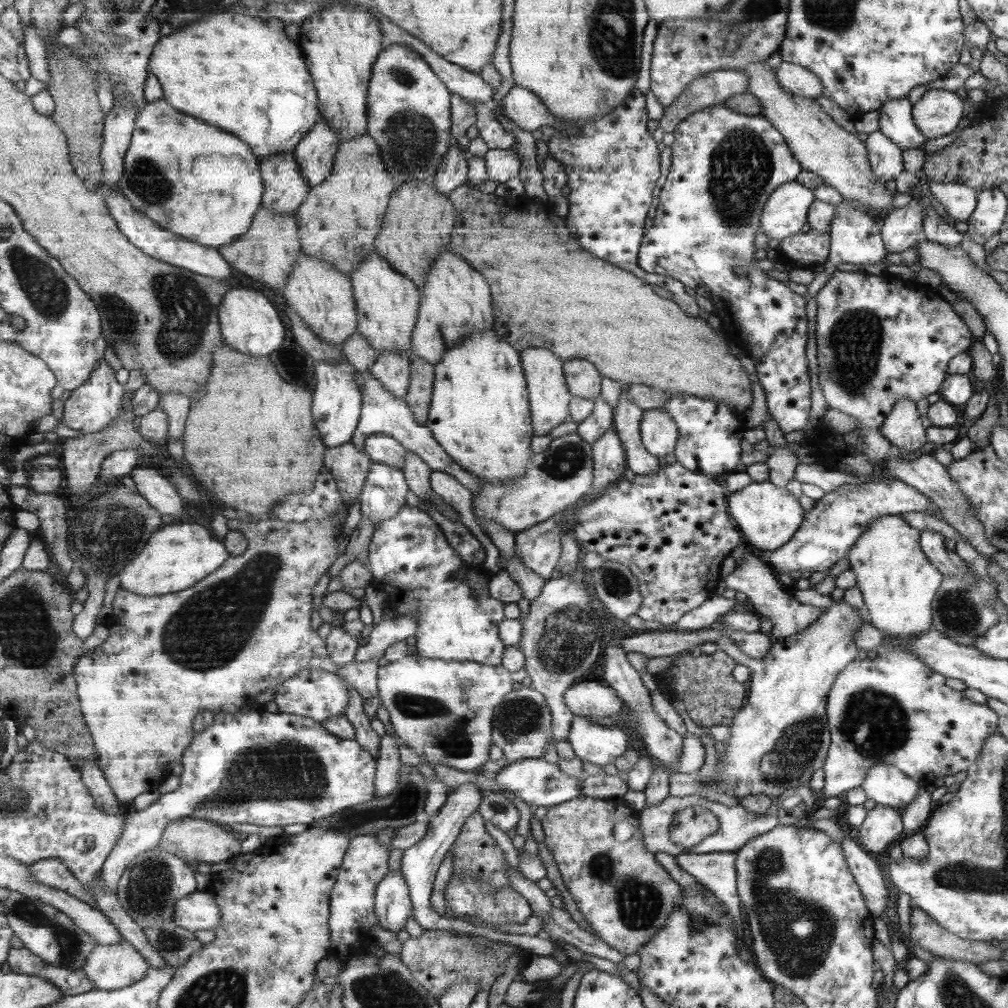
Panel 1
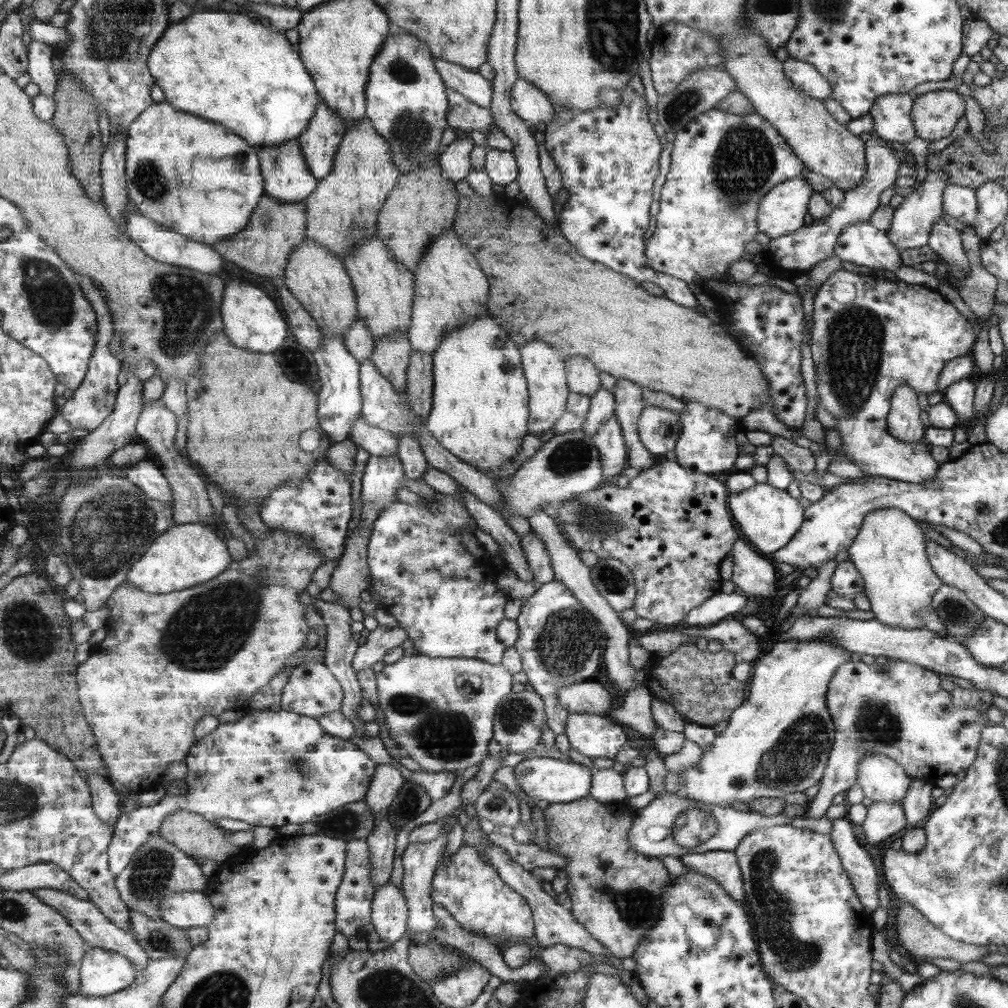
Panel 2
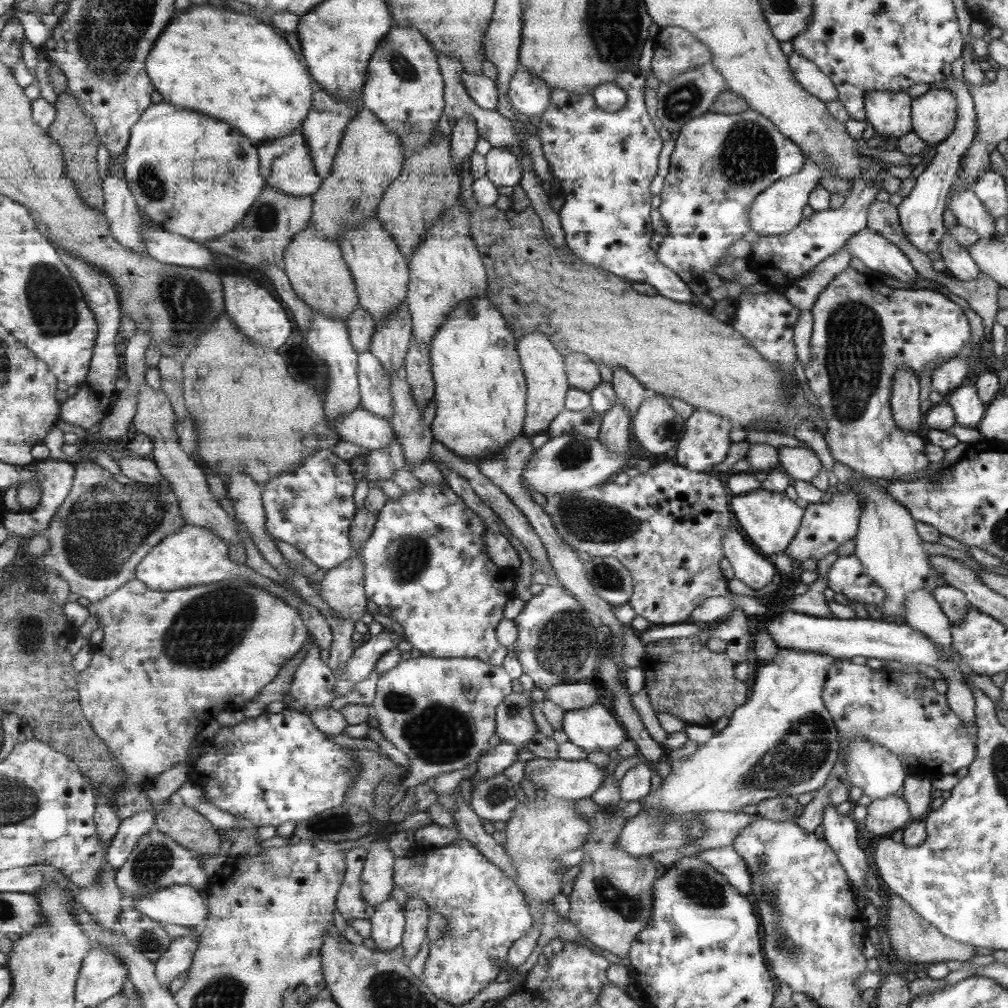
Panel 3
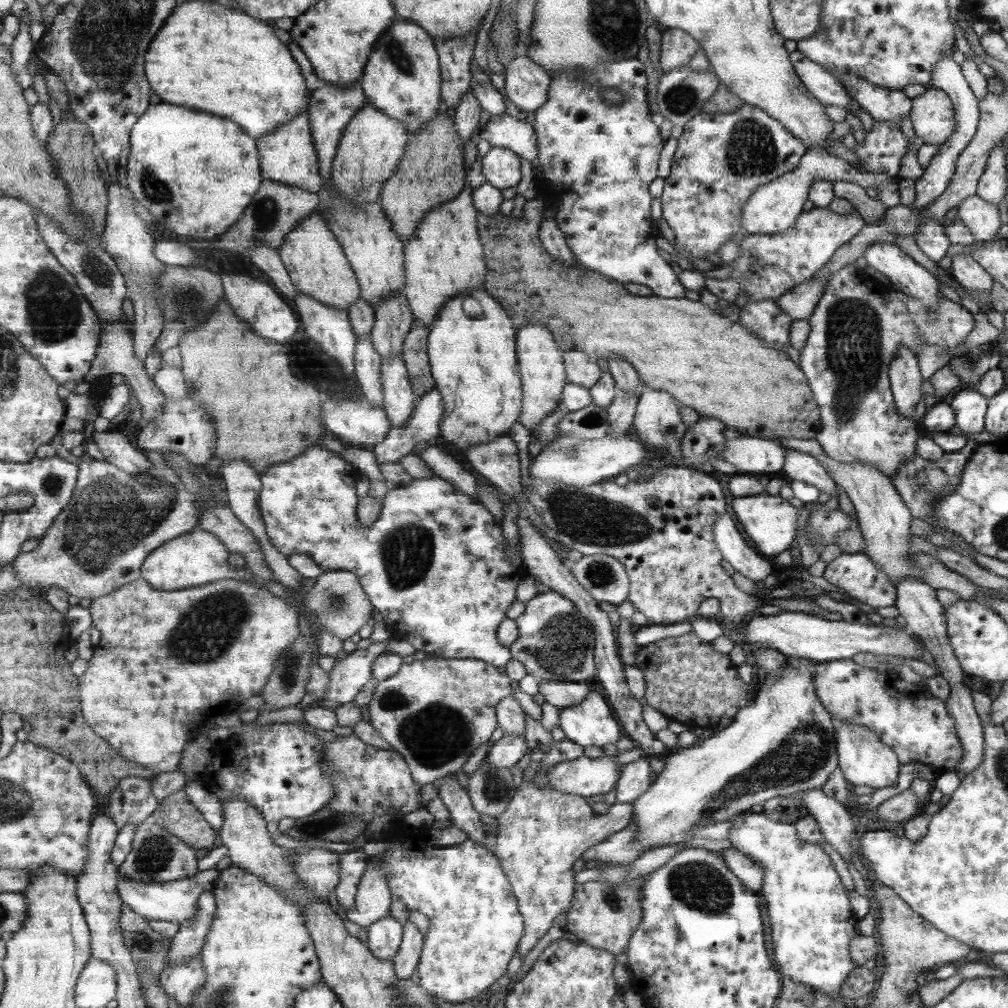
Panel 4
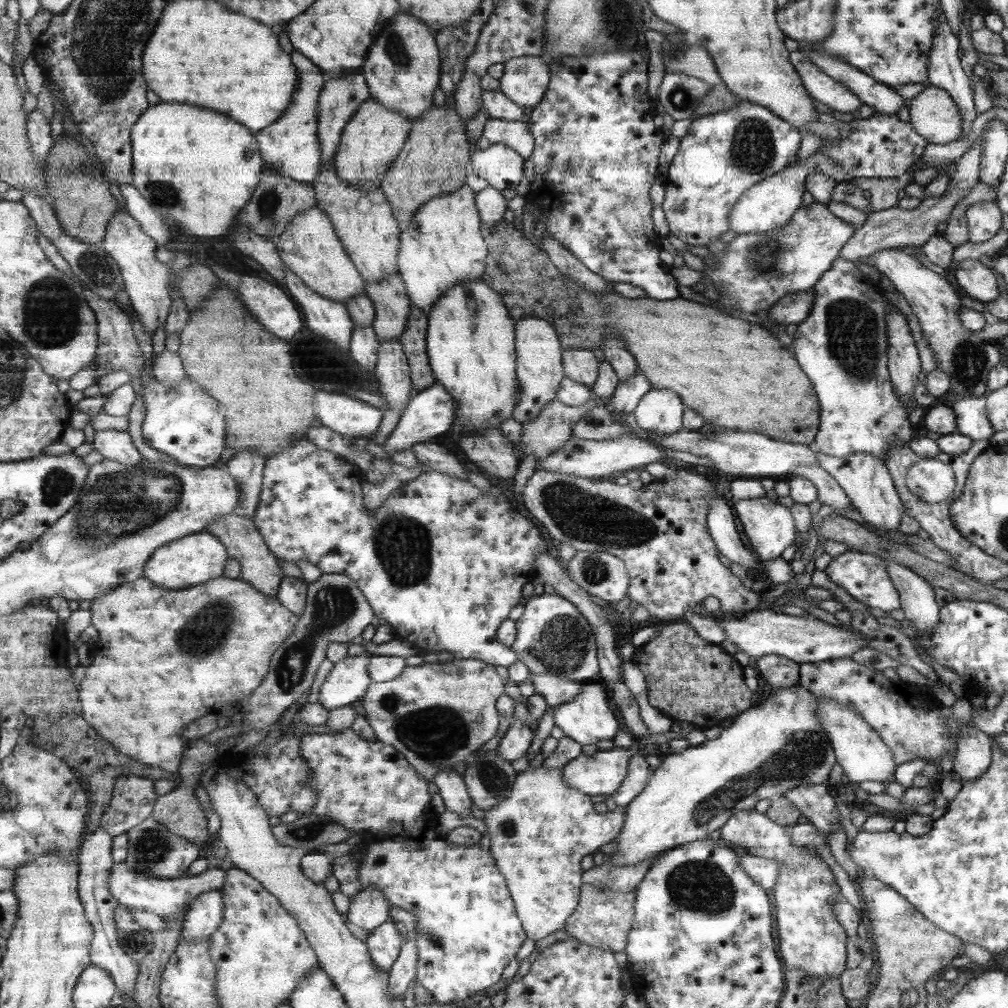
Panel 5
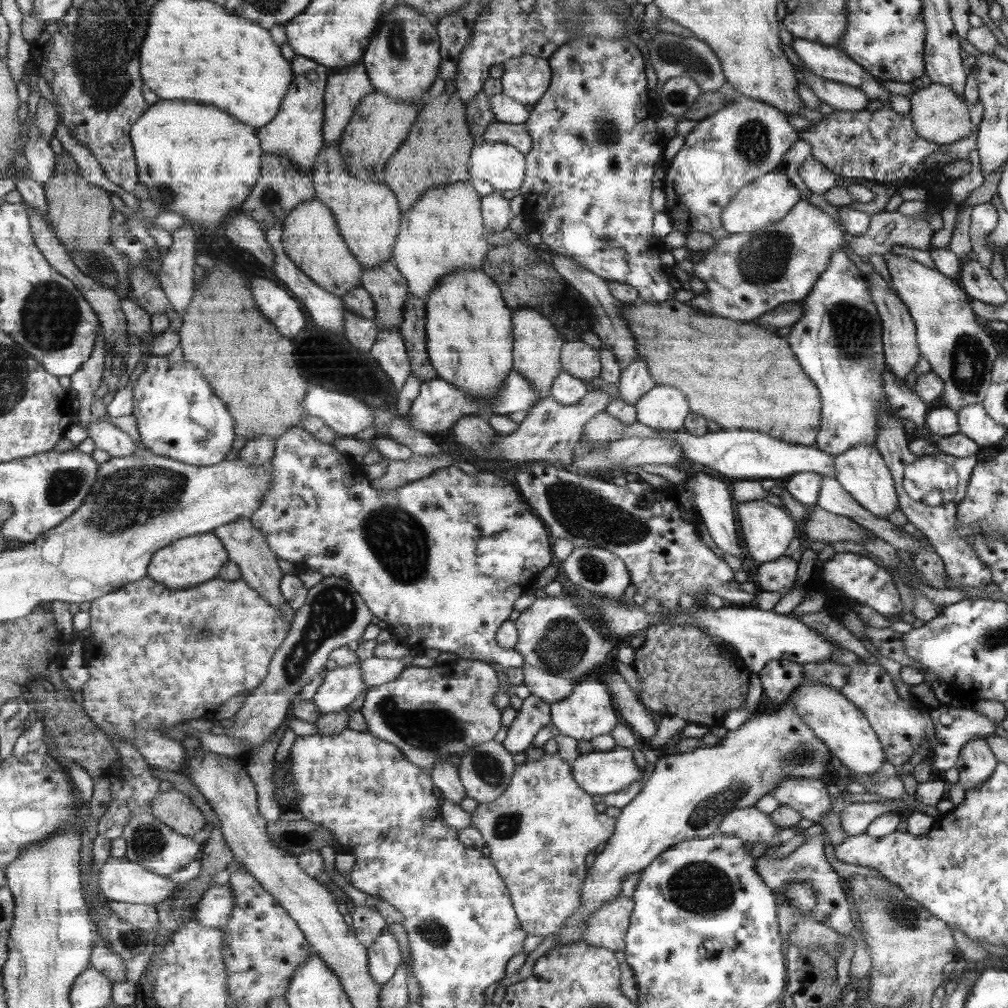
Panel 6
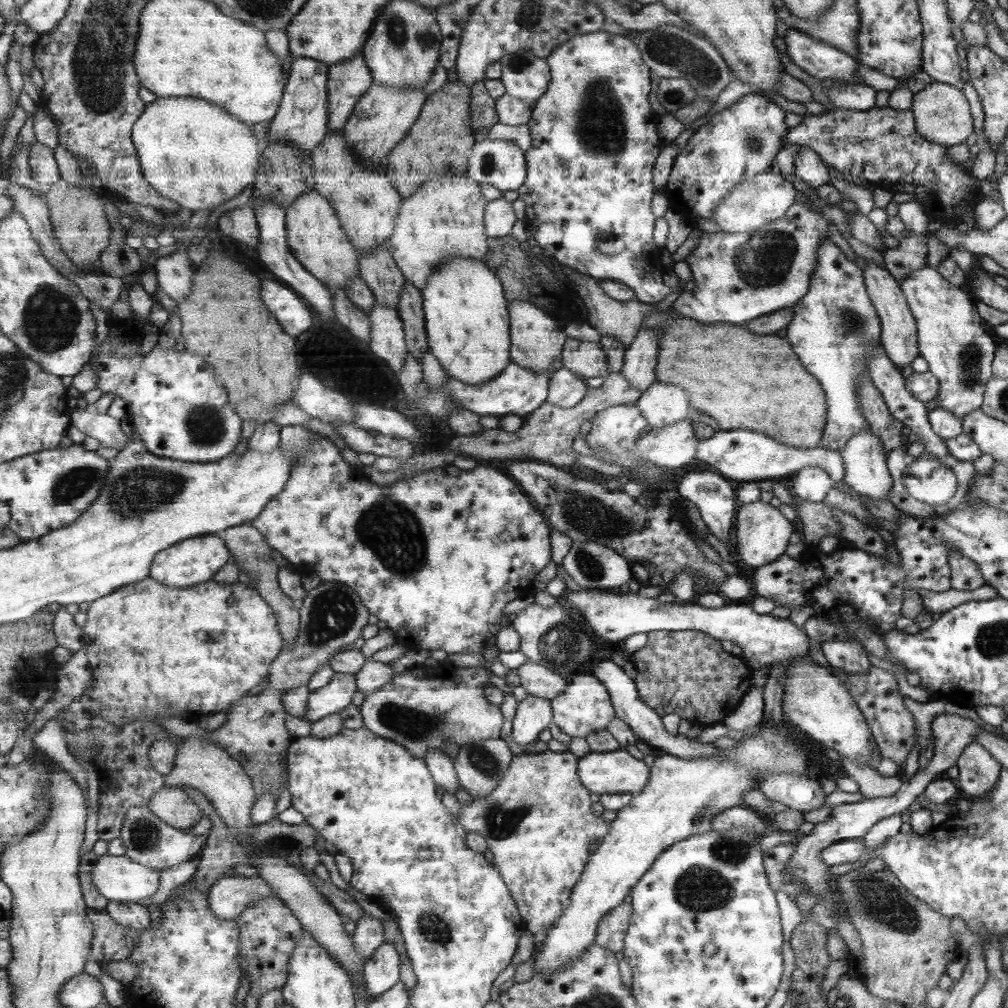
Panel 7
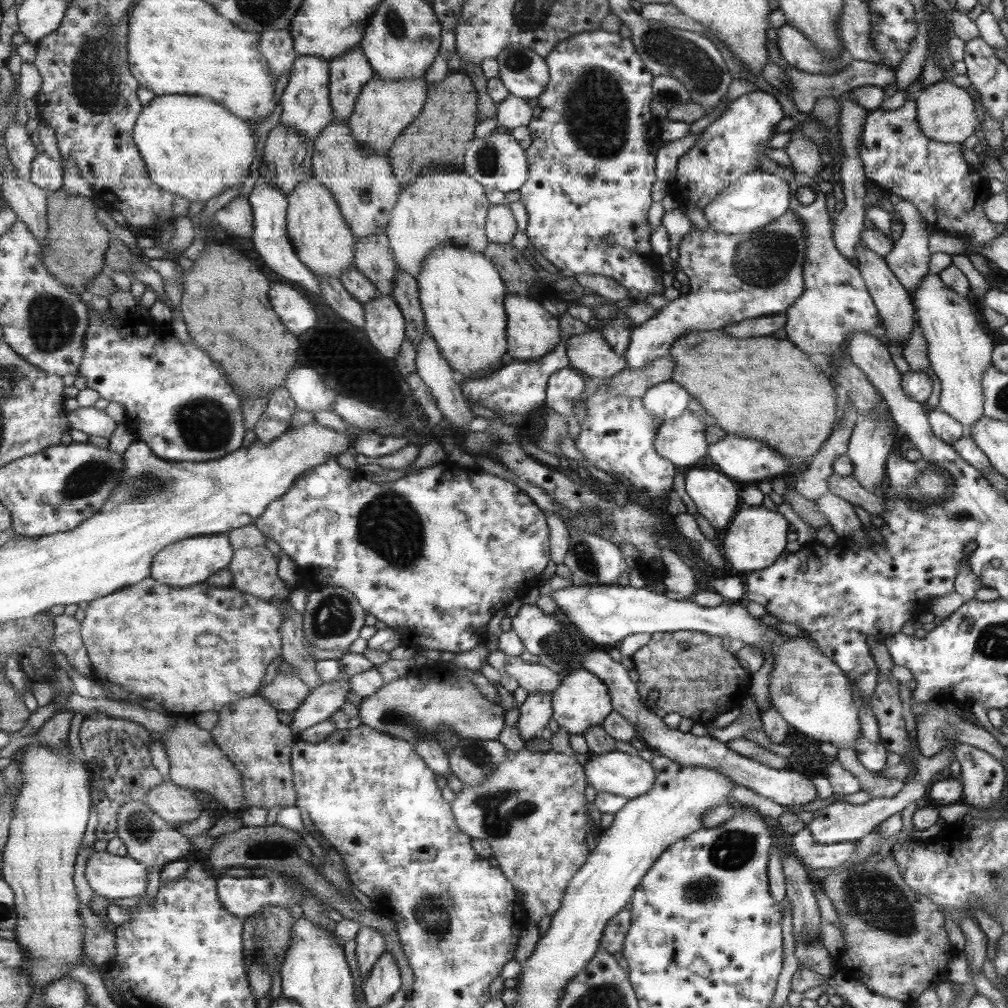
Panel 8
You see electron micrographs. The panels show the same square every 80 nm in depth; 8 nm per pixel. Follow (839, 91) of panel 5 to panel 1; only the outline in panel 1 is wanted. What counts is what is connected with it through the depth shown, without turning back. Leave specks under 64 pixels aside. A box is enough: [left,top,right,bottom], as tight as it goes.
[775,61,822,100]

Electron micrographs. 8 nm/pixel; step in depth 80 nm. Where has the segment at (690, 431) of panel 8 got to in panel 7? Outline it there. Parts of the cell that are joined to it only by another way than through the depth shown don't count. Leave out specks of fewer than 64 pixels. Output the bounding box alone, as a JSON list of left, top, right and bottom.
[634,418,697,468]

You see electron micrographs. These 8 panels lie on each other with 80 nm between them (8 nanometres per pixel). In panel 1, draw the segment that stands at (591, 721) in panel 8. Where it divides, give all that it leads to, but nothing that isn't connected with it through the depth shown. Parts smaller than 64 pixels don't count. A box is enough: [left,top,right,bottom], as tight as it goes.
[567,715,627,767]

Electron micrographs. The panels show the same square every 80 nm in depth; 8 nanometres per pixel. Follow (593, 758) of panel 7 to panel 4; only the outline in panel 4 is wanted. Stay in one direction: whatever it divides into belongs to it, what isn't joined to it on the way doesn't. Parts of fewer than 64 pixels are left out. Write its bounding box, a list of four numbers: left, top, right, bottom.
[546,756,619,799]

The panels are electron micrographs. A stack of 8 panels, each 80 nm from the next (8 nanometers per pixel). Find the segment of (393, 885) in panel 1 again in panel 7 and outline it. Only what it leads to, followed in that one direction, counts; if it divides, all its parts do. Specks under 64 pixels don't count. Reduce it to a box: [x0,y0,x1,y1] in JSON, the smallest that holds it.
[364,942,401,1001]

